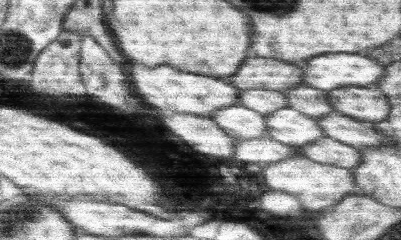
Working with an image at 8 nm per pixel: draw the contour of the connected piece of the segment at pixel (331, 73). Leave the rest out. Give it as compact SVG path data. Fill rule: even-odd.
M328 53L301 64L302 84L330 92L345 86L373 86L384 76L384 66L362 53Z

